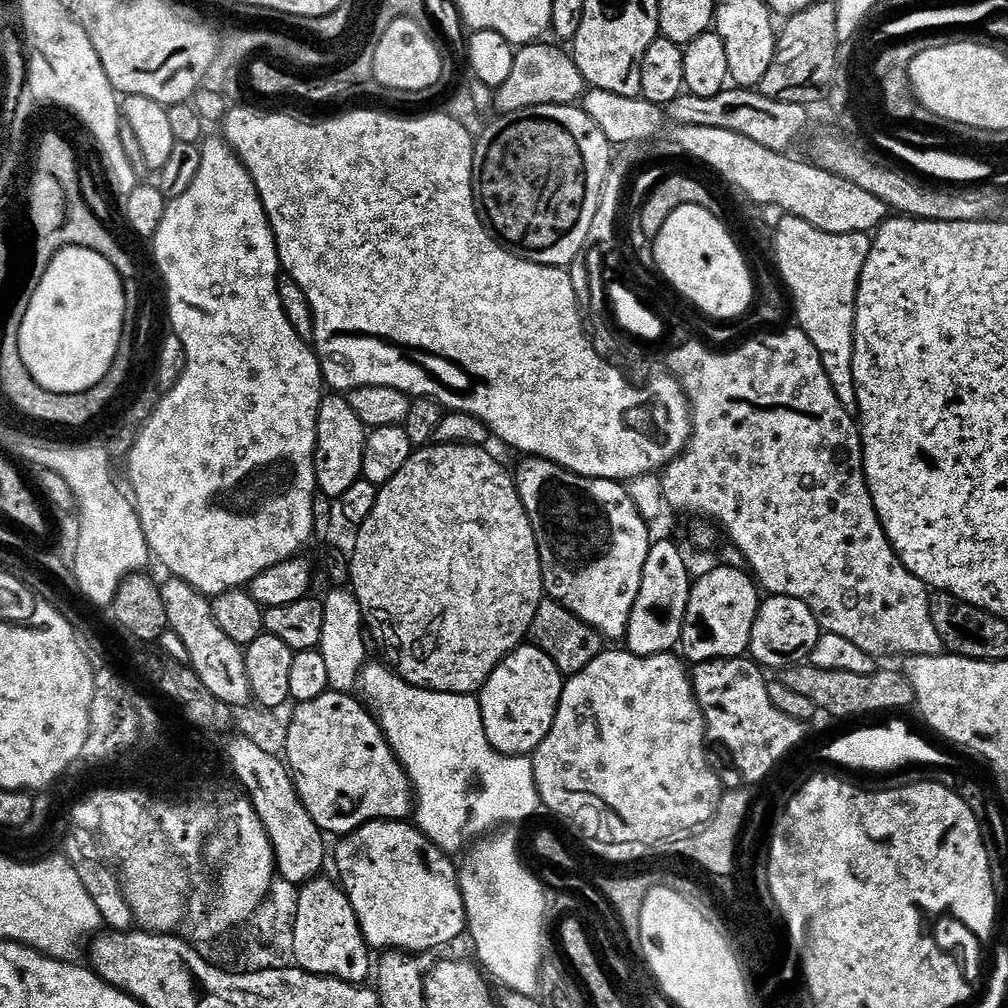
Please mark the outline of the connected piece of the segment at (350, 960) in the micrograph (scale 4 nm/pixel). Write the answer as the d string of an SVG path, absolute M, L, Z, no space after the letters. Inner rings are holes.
M335 879L308 881L297 895L297 914L293 922L292 958L295 967L315 976L333 976L342 982L364 984L373 975L374 956L360 929L354 906Z

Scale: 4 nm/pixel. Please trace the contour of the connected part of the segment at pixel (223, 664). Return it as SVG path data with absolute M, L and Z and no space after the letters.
M168 578L159 587L166 606L168 628L186 646L189 665L202 680L203 686L226 705L247 705L252 700L252 691L246 674L245 649L231 641L215 622L212 600L194 590L194 586L175 578Z

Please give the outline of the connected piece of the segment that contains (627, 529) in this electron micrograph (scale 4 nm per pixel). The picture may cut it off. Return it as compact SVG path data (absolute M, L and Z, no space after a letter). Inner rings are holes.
M541 456L524 458L520 464L520 469L515 469L514 479L516 489L520 495L522 506L526 506L526 514L530 518L530 526L534 526L534 534L538 542L538 554L542 564L542 574L544 575L544 590L551 599L557 600L563 608L569 608L582 622L586 622L595 632L599 632L605 641L623 641L628 635L628 623L630 622L630 610L634 610L634 602L638 598L638 590L642 586L640 570L646 566L648 551L652 549L654 536L648 533L650 528L649 521L645 520L644 515L634 506L630 498L627 487L618 480L599 480L589 476L579 476L562 466L558 466L549 460L543 460Z

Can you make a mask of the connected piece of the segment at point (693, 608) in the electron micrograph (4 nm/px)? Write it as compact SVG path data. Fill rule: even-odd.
M743 567L740 568L712 568L701 580L693 583L678 645L689 665L734 660L748 652L762 592L755 579Z

